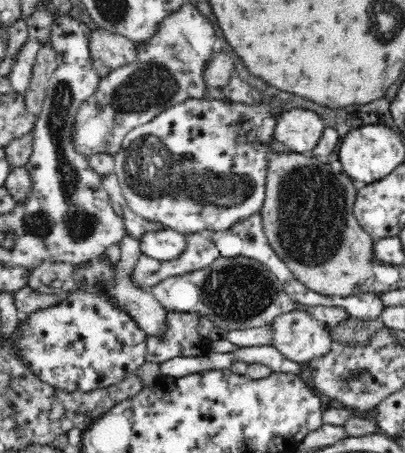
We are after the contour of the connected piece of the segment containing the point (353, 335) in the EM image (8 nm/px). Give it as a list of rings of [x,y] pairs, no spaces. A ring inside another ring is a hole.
[[[349,315],[344,322],[336,326],[327,327],[333,340],[339,340],[344,344],[358,345],[371,340],[380,328],[384,326],[380,316],[377,318],[356,318]]]

